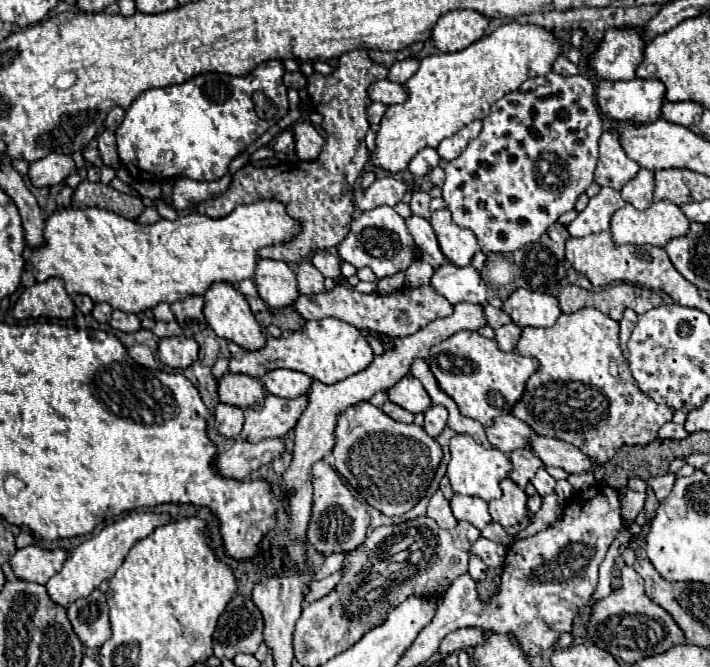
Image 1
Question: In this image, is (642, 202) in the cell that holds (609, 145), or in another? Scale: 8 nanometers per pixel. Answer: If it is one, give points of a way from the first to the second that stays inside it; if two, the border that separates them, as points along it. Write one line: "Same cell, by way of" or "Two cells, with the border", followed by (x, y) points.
Two cells, with the border (620, 192), (622, 190), (622, 187), (624, 187), (624, 185), (628, 181), (630, 181), (630, 179), (633, 179), (638, 174), (638, 171), (641, 168)

